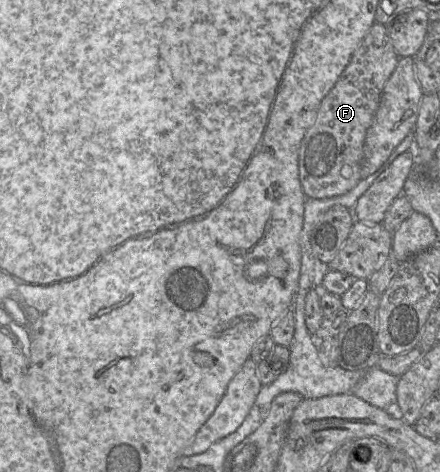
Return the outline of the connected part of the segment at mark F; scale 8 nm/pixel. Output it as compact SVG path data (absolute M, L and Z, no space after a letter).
M375 22L334 87L322 100L316 119L301 142L299 179L307 198L344 195L361 180L366 133L373 123L384 86L399 59L390 41L387 25Z

